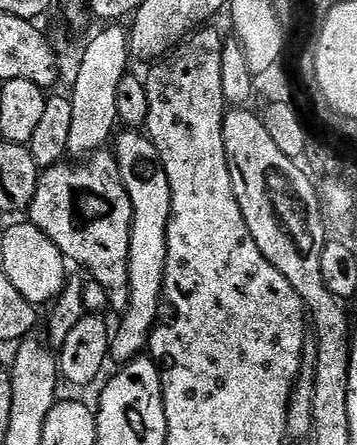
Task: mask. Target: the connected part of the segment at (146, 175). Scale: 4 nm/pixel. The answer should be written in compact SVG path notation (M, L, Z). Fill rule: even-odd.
M124 128L115 135L114 153L116 163L122 176L122 184L132 201L132 231L130 232L130 304L119 319L120 327L115 327L110 338L110 358L116 364L131 362L148 345L148 335L152 333L161 317L162 295L164 293L164 273L166 272L166 232L168 221L172 215L172 193L170 180L166 176L166 168L160 159L158 148L153 144L147 133L136 128Z

